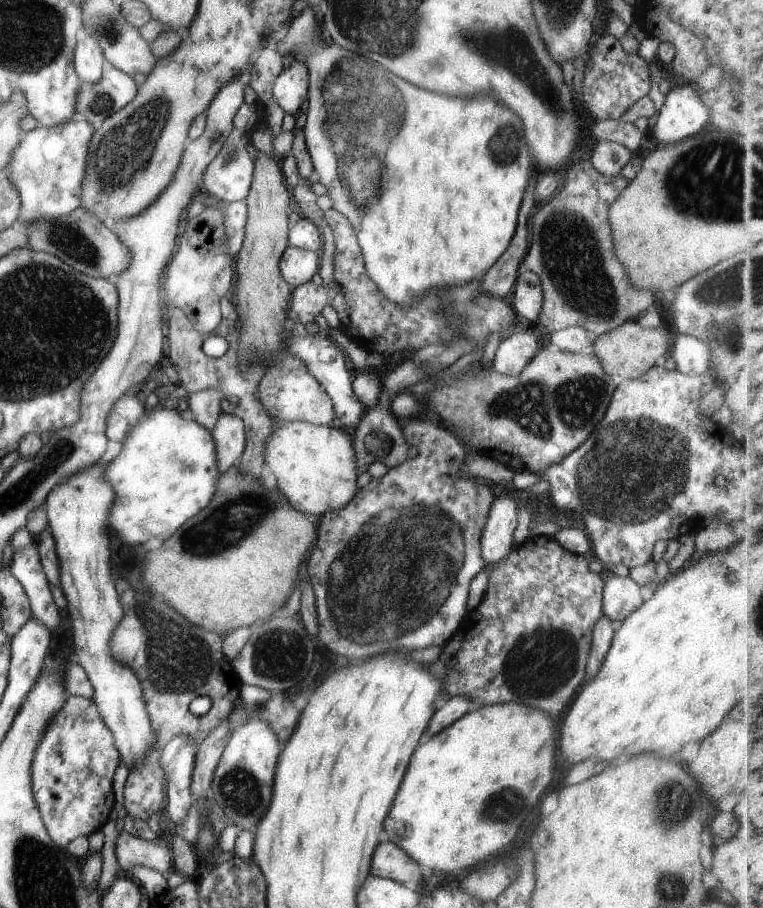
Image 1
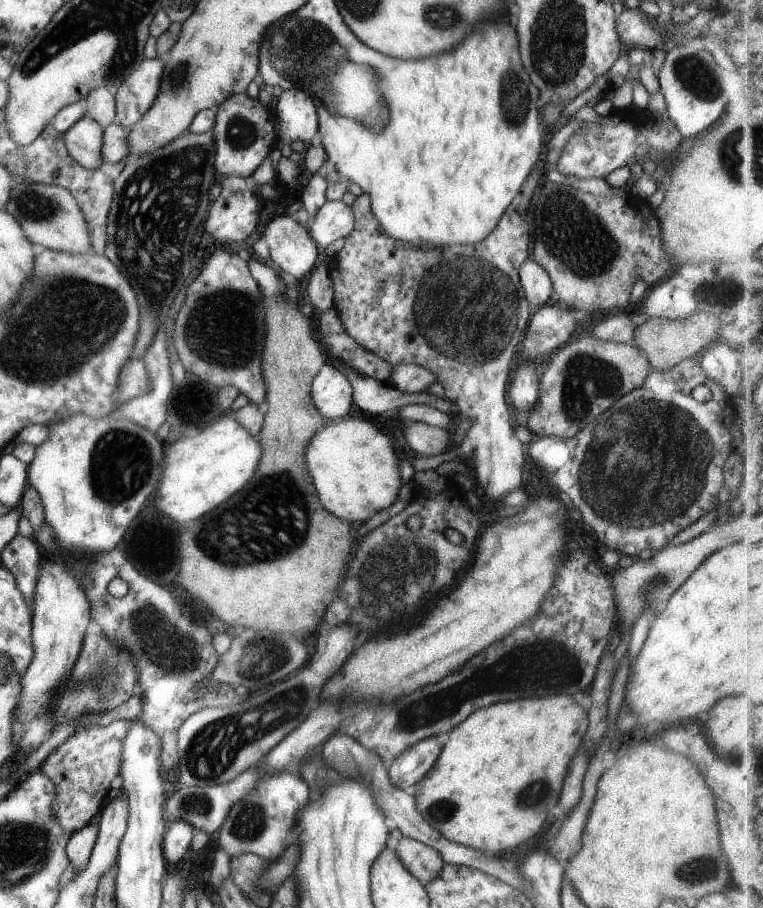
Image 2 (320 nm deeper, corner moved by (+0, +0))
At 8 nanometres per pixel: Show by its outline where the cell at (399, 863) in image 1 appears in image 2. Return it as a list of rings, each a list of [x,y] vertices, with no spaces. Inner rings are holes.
[[[401,837],[394,851],[406,870],[422,883],[437,878],[444,863],[434,848],[409,837]]]

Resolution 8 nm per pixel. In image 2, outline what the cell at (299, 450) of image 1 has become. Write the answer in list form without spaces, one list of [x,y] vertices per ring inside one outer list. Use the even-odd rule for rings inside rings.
[[[361,418],[327,422],[307,443],[305,466],[319,502],[333,516],[360,525],[383,508],[391,506],[402,486],[393,447],[385,434]]]

